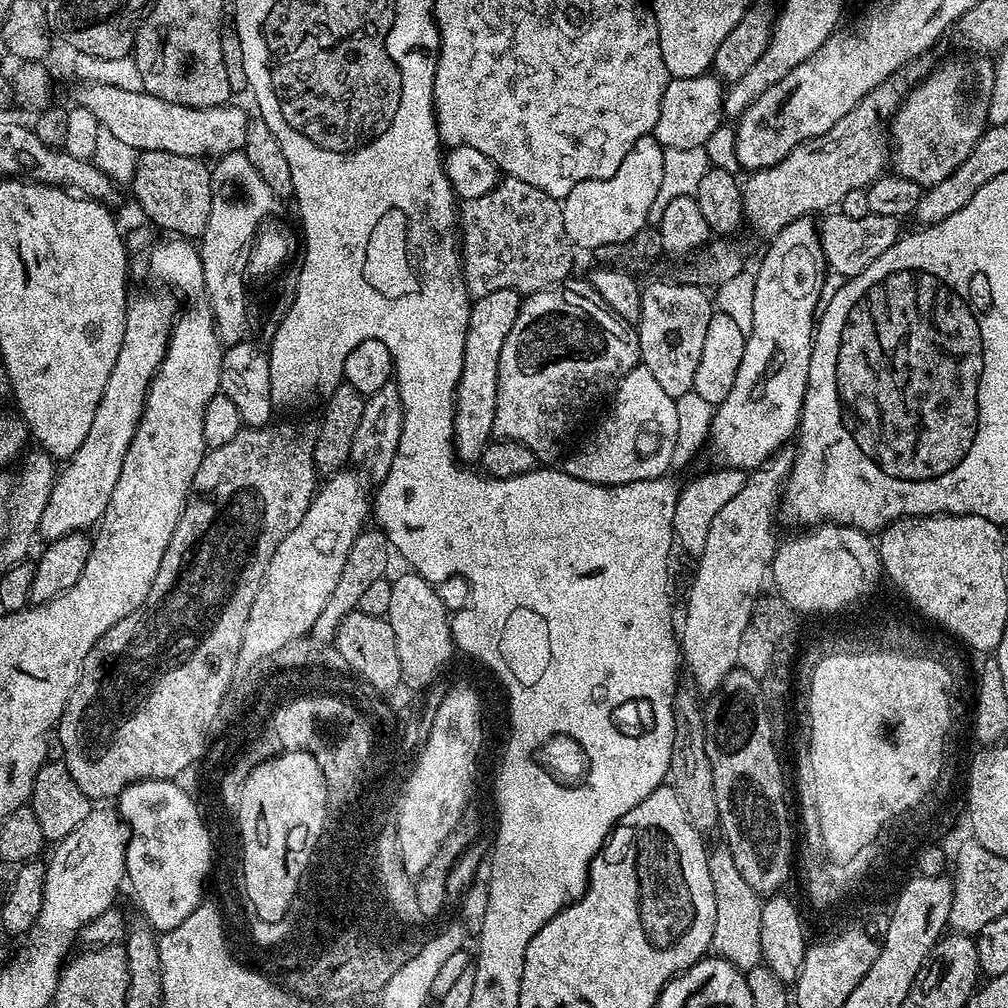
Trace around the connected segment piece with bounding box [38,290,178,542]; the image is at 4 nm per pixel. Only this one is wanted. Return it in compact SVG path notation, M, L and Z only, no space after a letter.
M160 291L164 292L133 295L128 301L126 334L122 334L118 362L114 362L114 370L110 370L110 378L106 378L106 390L102 390L98 410L94 410L90 434L86 434L82 446L78 446L78 450L67 457L65 464L68 465L59 469L56 483L46 502L46 510L42 510L38 533L41 541L44 539L44 542L51 542L99 524L110 502L110 494L114 494L118 474L122 474L122 462L126 462L126 450L130 450L130 442L140 425L144 399L148 397L148 388L156 377L156 371L160 369L168 349L168 336L172 333L178 315L177 297L171 291Z

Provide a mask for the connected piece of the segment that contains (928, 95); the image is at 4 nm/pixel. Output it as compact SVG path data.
M977 55L977 60L948 60L937 72L908 89L908 95L901 101L899 108L891 113L890 124L890 164L895 175L910 178L910 182L918 182L921 189L933 188L942 178L950 178L966 158L970 158L970 150L982 138L985 128L989 127L988 107L994 90L996 70L993 61L987 55Z

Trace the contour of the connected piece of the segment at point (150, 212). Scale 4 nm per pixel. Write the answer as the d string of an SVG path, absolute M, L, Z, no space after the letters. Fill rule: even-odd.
M162 150L139 153L130 191L136 195L141 210L158 227L165 228L168 231L165 233L180 238L199 238L206 230L206 222L210 222L212 174L203 159L175 156Z

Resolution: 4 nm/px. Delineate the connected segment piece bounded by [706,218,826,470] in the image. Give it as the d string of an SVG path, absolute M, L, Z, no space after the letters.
M803 218L790 222L777 236L771 237L769 244L772 245L761 258L760 269L754 272L756 281L752 333L745 339L742 363L738 365L738 374L734 374L734 386L730 386L730 394L726 394L721 404L715 405L706 441L707 451L712 451L717 465L725 468L755 470L767 464L774 453L781 451L787 445L784 443L788 439L789 443L797 435L800 411L804 409L804 395L808 389L810 362L813 359L814 313L821 303L820 291L824 288L826 273L817 221Z

